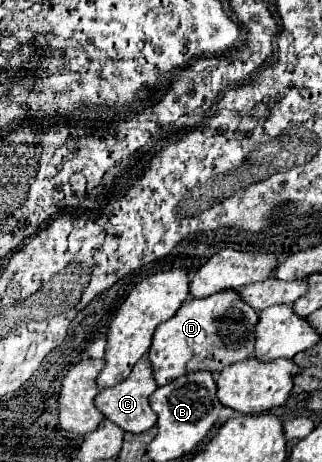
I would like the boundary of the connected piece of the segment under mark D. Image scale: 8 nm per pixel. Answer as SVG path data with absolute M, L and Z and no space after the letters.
M222 290L220 294L212 294L212 298L186 300L168 322L162 322L156 328L156 334L154 334L150 352L148 352L148 360L152 364L156 384L164 386L178 376L184 376L190 372L200 372L200 370L218 374L228 364L252 358L252 330L256 326L256 320L258 320L258 312L250 310L250 306L244 306L244 302L240 302L240 298L236 298L236 292Z

